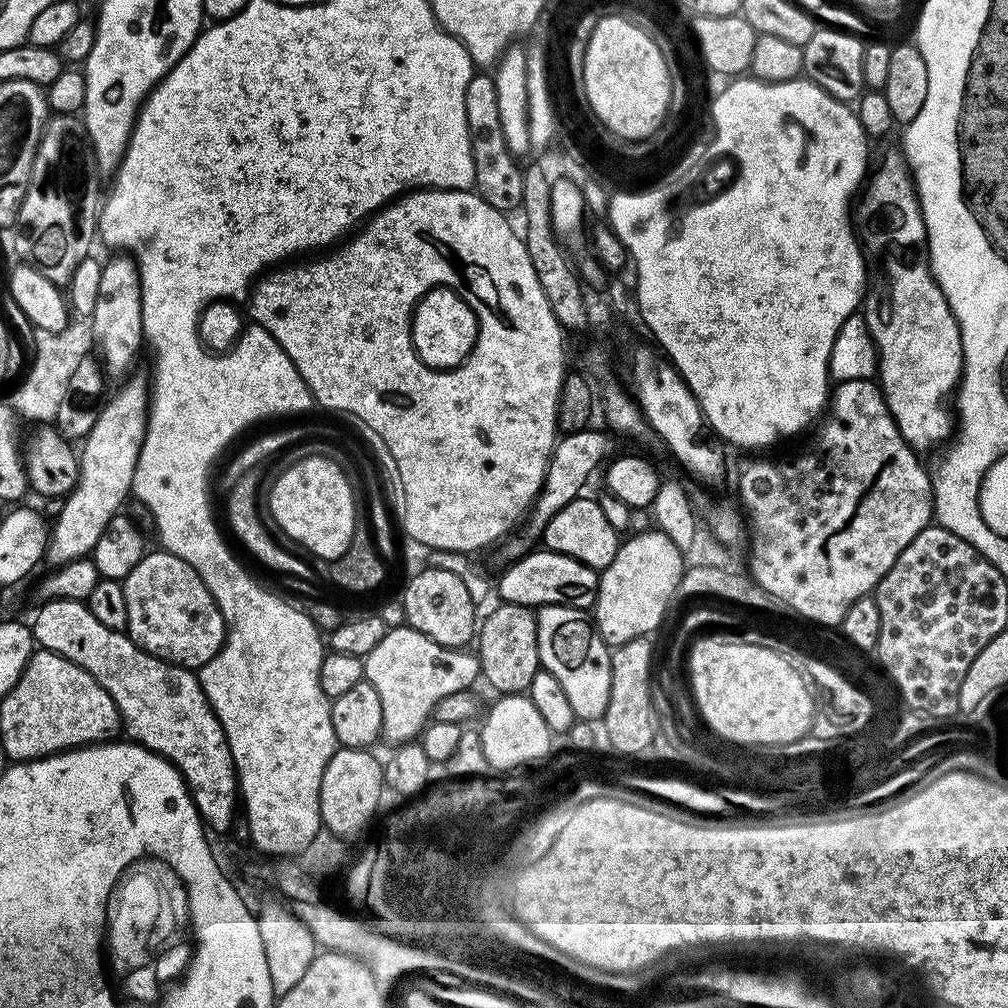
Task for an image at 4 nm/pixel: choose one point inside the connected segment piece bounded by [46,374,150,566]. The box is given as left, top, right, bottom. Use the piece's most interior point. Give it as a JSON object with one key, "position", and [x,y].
{"position":[112,448]}

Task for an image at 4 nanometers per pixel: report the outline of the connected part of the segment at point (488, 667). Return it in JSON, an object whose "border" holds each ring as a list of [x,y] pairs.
{"border":[[[500,602],[497,605],[485,620],[483,617],[478,628],[480,670],[496,694],[524,694],[529,691],[536,672],[541,671],[536,612],[517,604]]]}

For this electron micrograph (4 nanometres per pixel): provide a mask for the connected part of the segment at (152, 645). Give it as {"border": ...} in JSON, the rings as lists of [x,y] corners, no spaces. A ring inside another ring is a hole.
{"border":[[[165,551],[159,555],[157,568],[139,564],[122,582],[128,614],[127,635],[144,651],[167,664],[189,670],[202,669],[219,655],[226,643],[224,615],[190,562],[182,562],[182,558]]]}

